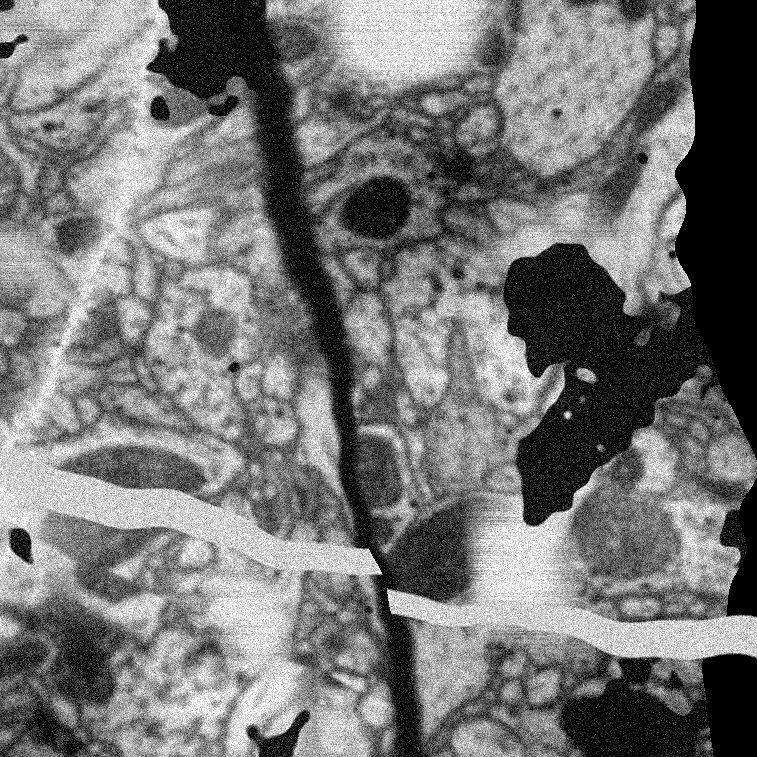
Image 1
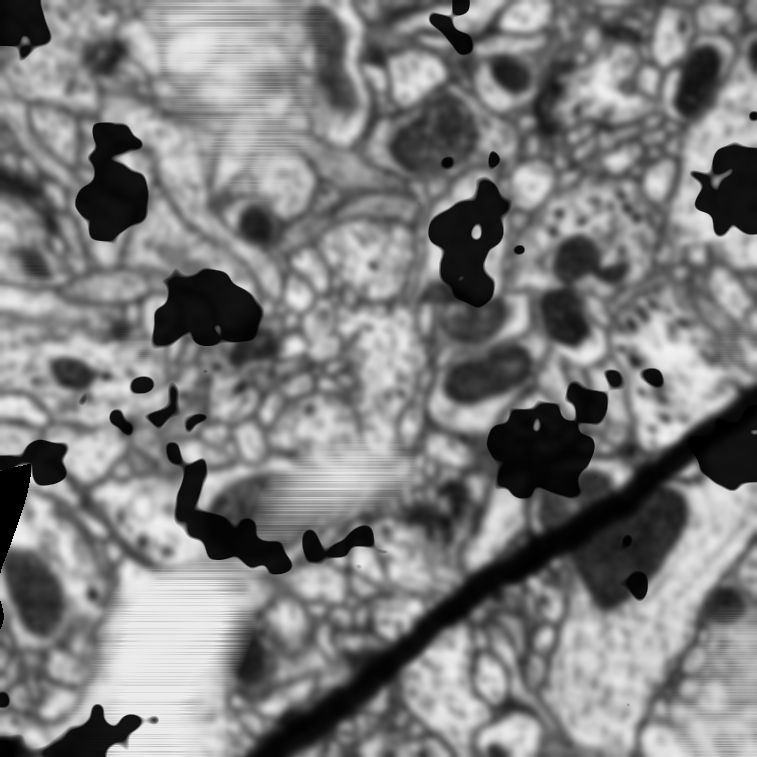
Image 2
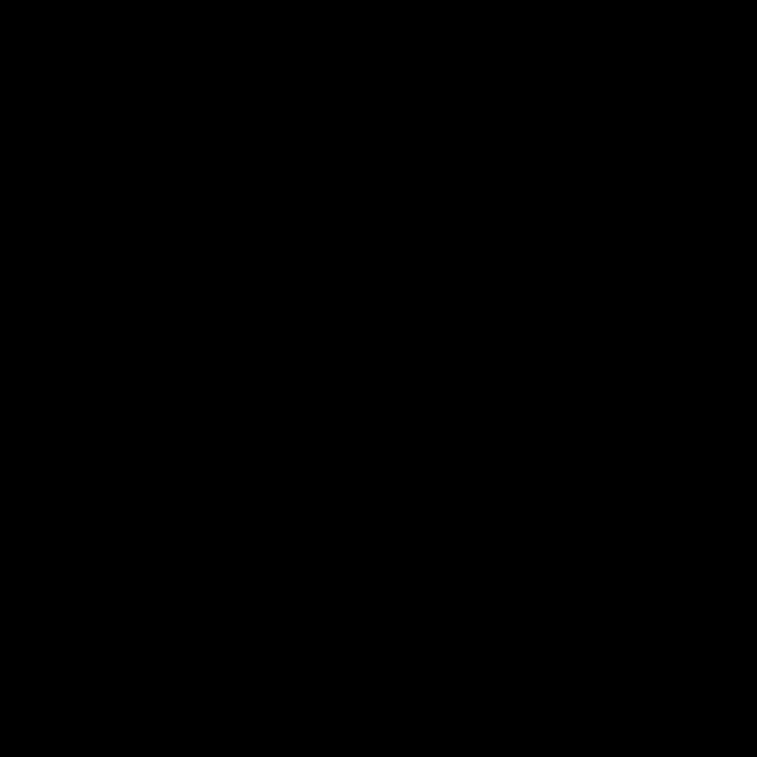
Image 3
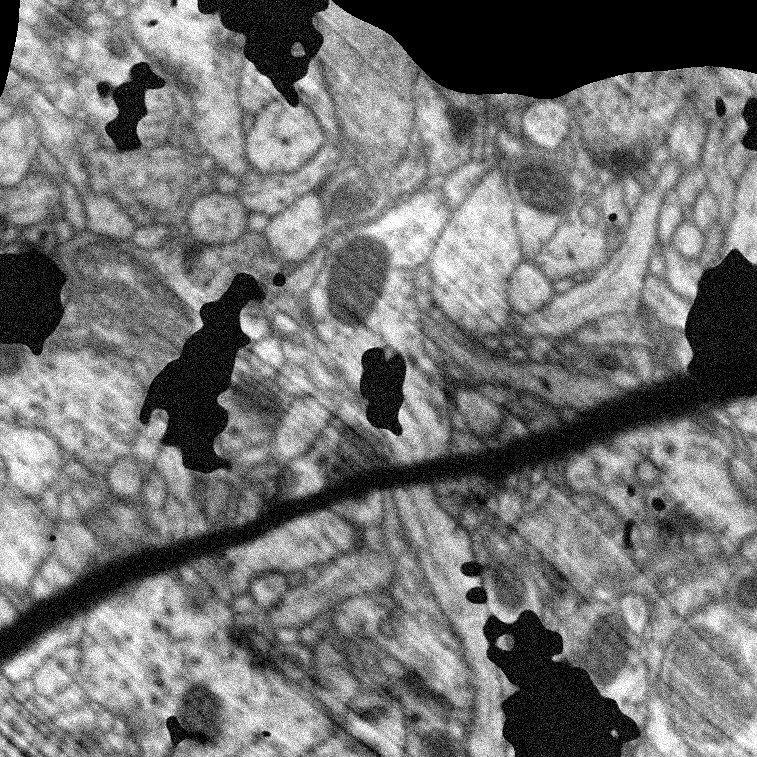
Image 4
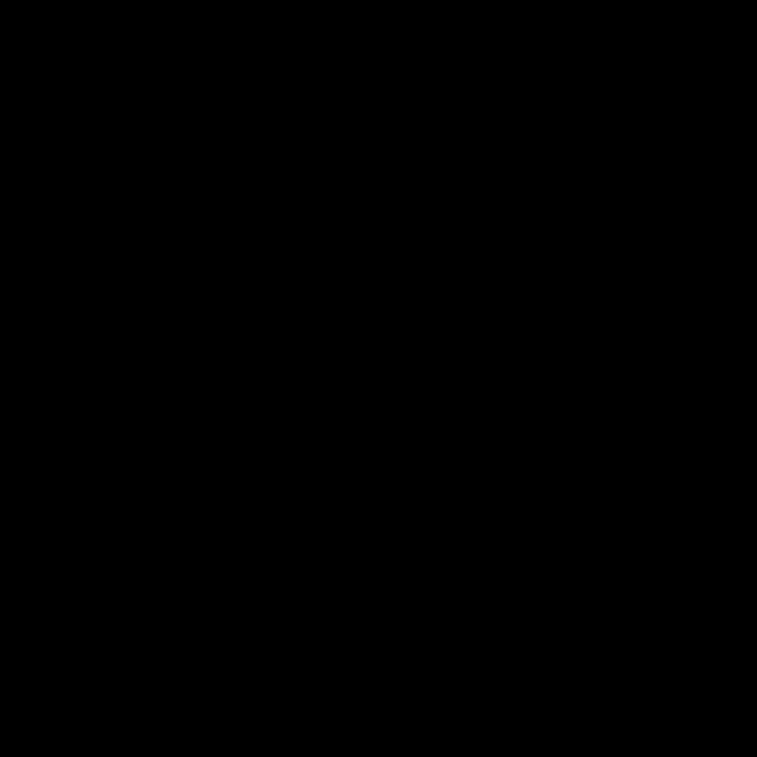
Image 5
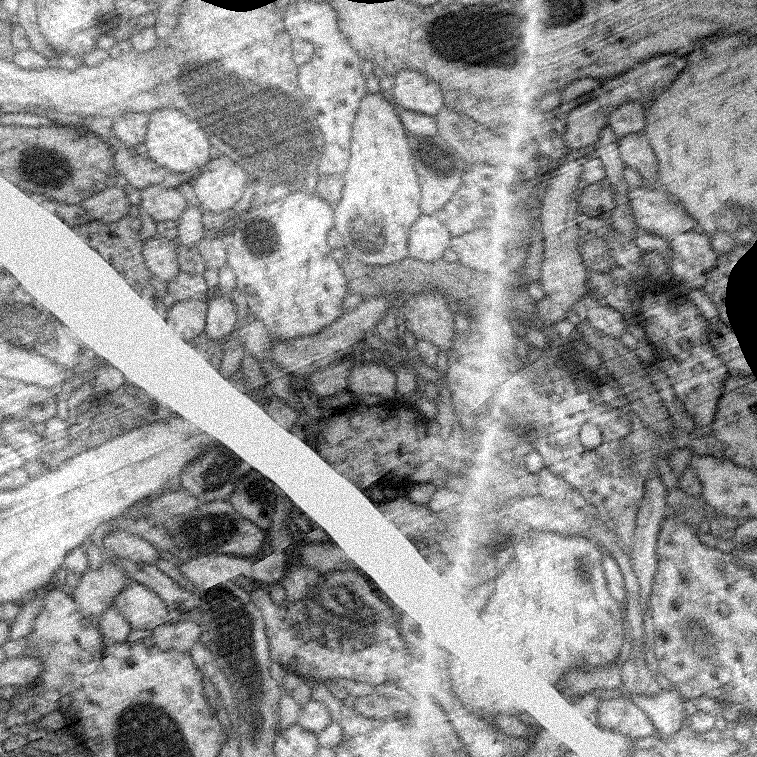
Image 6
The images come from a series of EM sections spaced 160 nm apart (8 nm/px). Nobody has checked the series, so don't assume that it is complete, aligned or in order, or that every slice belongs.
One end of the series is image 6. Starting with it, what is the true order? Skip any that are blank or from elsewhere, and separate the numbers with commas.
6, 4, 1, 2

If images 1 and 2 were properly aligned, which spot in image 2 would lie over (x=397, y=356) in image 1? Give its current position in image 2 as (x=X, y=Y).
(x=626, y=402)

